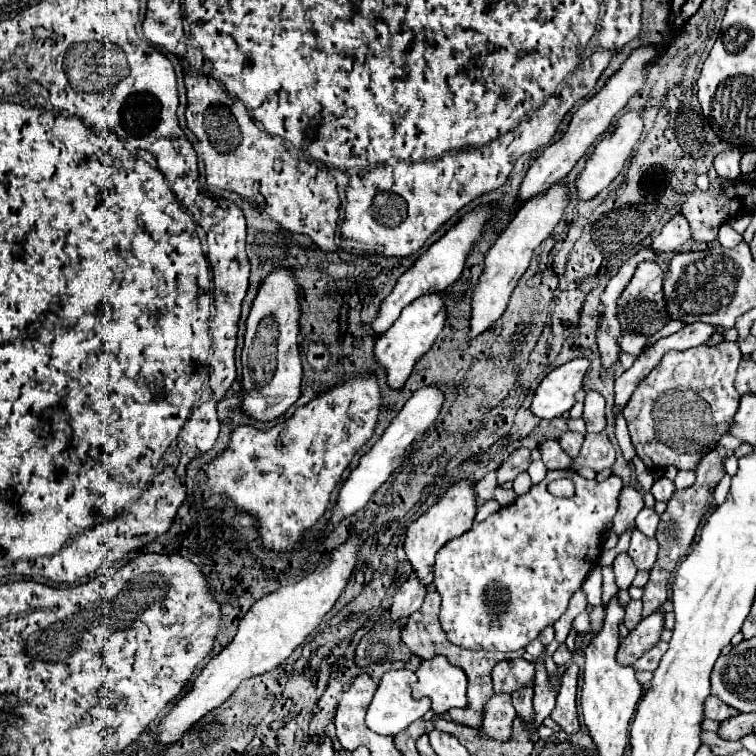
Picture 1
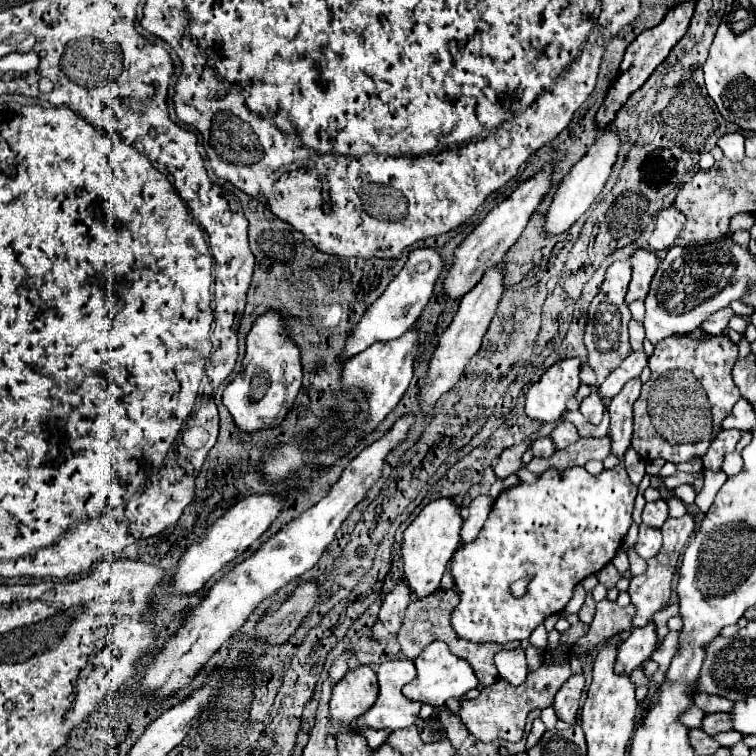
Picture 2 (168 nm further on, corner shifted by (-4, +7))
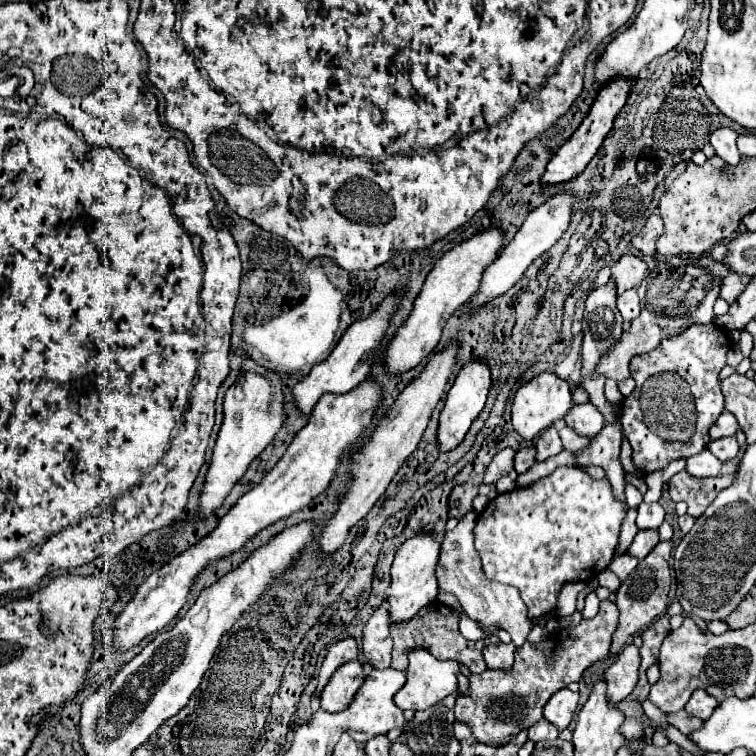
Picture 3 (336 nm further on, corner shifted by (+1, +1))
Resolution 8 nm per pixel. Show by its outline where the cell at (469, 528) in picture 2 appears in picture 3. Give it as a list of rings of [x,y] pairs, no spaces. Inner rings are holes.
[[[469,510],[467,514],[463,514],[459,518],[459,524],[451,530],[445,532],[445,538],[441,542],[441,556],[439,556],[439,564],[437,564],[437,580],[439,580],[439,588],[453,592],[463,610],[469,614],[469,618],[473,618],[475,622],[483,624],[483,626],[501,626],[503,630],[507,630],[515,642],[515,646],[525,644],[527,634],[531,632],[531,620],[527,618],[527,608],[521,600],[521,596],[517,594],[517,588],[513,586],[505,586],[505,584],[497,584],[485,578],[483,570],[481,570],[481,560],[479,554],[473,546],[473,526],[477,522],[477,512]]]

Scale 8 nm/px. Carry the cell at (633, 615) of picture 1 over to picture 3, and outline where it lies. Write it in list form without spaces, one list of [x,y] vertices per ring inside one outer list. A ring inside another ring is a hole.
[[[603,600],[601,608],[599,608],[599,614],[595,618],[581,620],[581,624],[575,626],[575,628],[555,632],[555,634],[549,636],[547,642],[543,642],[539,646],[531,646],[529,642],[525,642],[521,648],[517,648],[515,650],[515,664],[509,672],[505,672],[505,670],[485,670],[483,674],[471,674],[467,696],[457,696],[455,720],[465,722],[471,728],[473,736],[481,744],[505,746],[511,738],[517,736],[519,730],[529,728],[531,724],[535,724],[537,720],[543,718],[543,706],[557,690],[565,688],[569,682],[579,682],[585,668],[589,668],[593,662],[603,660],[603,658],[609,656],[611,636],[617,628],[617,620],[619,620],[619,610],[617,610],[615,602]]]

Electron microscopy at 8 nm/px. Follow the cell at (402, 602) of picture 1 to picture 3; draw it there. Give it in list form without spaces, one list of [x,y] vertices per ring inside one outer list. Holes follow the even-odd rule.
[[[381,604],[363,630],[363,652],[375,668],[387,668],[391,662],[393,640],[389,634],[389,624],[389,608],[387,604]]]

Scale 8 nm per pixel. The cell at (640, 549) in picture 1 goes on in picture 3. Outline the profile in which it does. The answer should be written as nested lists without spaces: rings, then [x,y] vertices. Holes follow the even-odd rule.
[[[639,530],[627,552],[631,556],[637,556],[639,560],[643,560],[657,546],[657,542],[659,542],[657,530]]]

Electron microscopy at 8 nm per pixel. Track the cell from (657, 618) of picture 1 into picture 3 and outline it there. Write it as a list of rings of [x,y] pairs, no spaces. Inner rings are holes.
[[[627,644],[617,660],[605,670],[607,700],[617,706],[625,696],[629,696],[637,684],[637,670],[641,664],[641,654],[635,644]]]

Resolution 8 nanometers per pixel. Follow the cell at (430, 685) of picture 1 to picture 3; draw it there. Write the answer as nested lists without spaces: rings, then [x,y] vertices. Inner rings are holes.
[[[415,648],[409,652],[409,668],[407,668],[407,682],[395,694],[395,704],[401,710],[425,710],[435,706],[445,696],[457,690],[457,676],[461,672],[461,664],[457,660],[439,660],[425,648]]]

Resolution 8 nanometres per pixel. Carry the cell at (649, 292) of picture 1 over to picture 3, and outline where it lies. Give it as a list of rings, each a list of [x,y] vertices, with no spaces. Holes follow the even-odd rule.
[[[625,254],[611,266],[611,272],[611,278],[617,282],[617,296],[621,296],[625,290],[637,288],[641,284],[647,274],[647,264],[633,254]]]

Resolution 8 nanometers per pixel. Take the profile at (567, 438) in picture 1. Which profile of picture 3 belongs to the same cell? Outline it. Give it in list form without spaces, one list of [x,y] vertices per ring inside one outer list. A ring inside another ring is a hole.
[[[553,426],[547,428],[547,430],[539,436],[535,448],[537,448],[537,460],[539,460],[539,462],[541,462],[541,460],[547,460],[549,456],[559,454],[559,452],[563,450],[563,444],[561,444],[561,438],[559,438],[557,430],[555,430]]]

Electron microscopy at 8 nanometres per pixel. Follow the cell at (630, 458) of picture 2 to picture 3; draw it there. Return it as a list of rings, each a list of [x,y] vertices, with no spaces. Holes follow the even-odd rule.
[[[625,484],[625,500],[629,504],[629,508],[637,508],[643,502],[643,494],[633,486],[633,484]]]

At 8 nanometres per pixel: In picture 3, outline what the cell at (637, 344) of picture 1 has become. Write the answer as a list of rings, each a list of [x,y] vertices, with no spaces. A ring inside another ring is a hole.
[[[627,290],[617,298],[617,308],[623,316],[623,320],[633,320],[639,314],[639,298],[637,298],[637,290]]]

